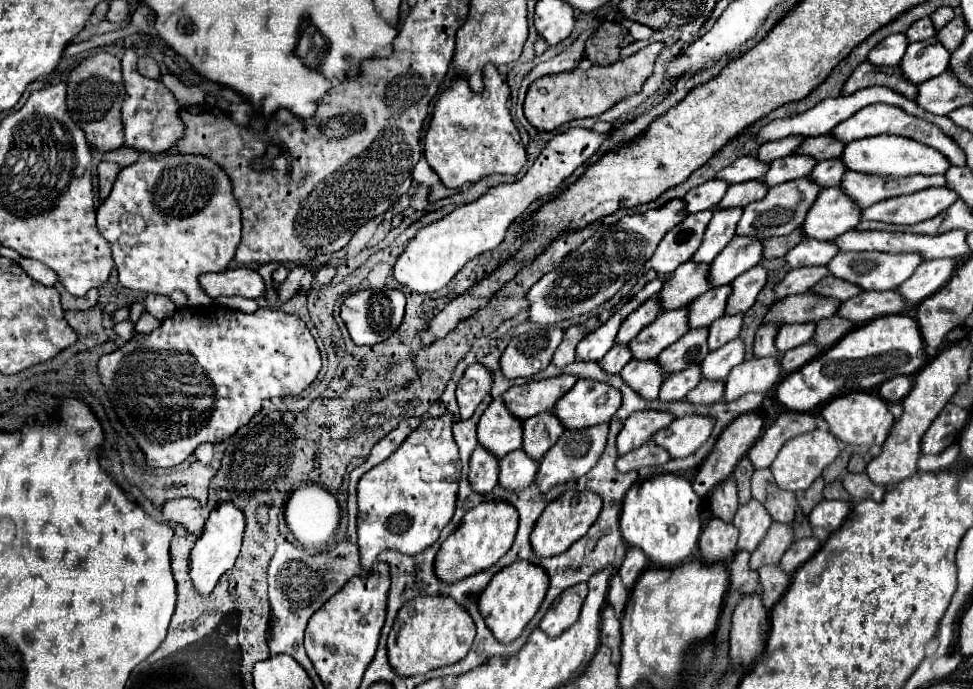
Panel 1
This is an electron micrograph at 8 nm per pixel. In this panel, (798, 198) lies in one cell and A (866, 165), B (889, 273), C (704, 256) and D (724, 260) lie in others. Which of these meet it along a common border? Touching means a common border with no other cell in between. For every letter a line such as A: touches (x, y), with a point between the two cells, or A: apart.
A: apart
B: apart
C: touches (737, 221)
D: touches (748, 236)

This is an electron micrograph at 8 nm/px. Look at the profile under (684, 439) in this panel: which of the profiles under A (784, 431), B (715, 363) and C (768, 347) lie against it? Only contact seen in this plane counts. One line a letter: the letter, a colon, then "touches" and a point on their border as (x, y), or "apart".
A: apart
B: apart
C: apart

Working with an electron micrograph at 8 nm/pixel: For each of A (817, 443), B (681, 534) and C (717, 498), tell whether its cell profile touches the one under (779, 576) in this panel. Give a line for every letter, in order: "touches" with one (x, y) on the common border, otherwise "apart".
A: apart
B: apart
C: apart

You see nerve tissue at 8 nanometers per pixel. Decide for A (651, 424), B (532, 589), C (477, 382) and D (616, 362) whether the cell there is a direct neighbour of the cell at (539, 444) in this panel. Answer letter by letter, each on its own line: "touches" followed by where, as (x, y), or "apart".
A: apart
B: apart
C: apart
D: apart

